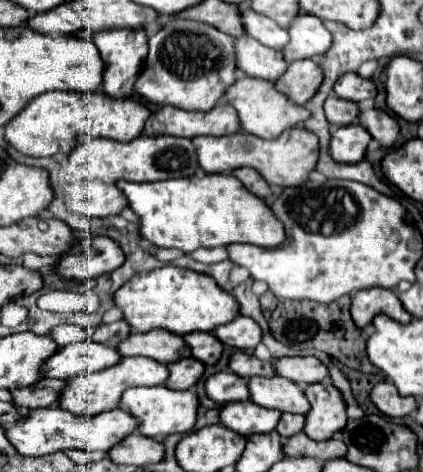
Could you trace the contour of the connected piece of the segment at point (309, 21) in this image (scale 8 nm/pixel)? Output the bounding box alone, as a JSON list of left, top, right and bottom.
[283,16,331,62]

